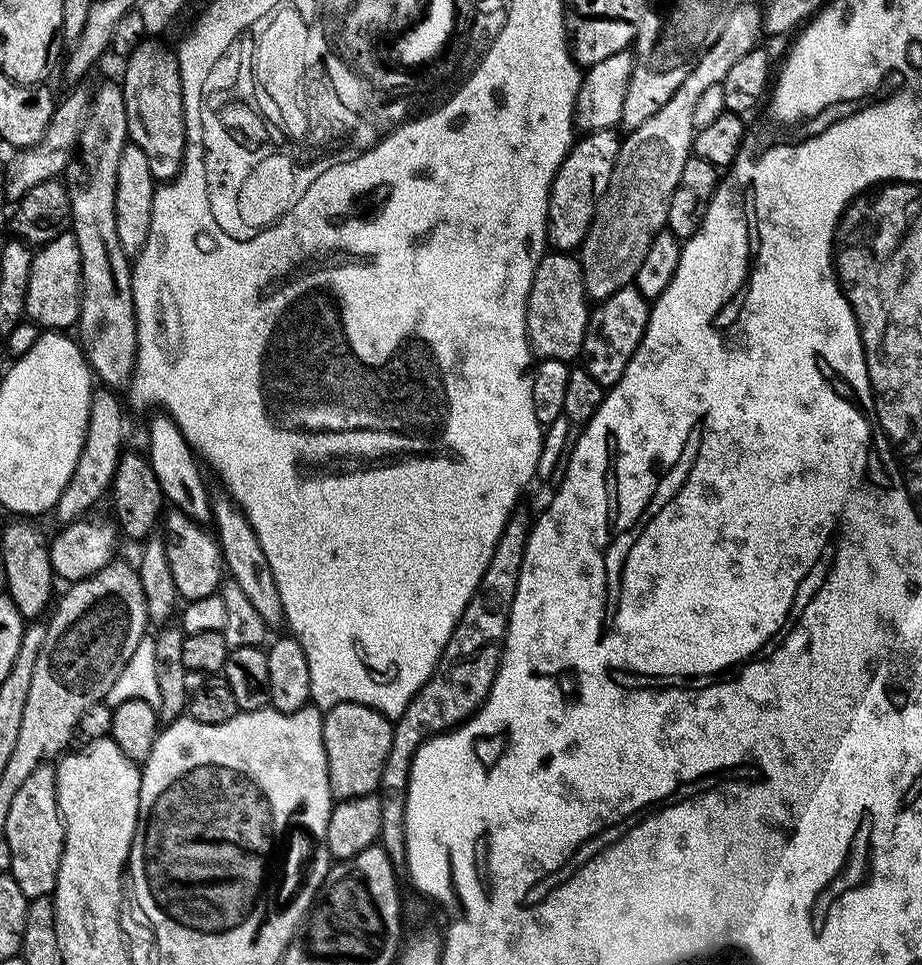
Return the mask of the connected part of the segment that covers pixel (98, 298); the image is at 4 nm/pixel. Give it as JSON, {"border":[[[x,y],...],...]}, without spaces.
{"border":[[[119,83],[104,84],[95,89],[92,106],[88,109],[88,119],[80,132],[78,145],[78,162],[73,162],[66,169],[66,187],[70,202],[70,231],[78,242],[82,258],[82,295],[80,298],[80,319],[78,343],[84,351],[84,359],[92,369],[92,375],[103,387],[113,390],[127,389],[132,383],[136,369],[136,307],[132,297],[132,268],[130,257],[122,250],[118,242],[116,229],[116,175],[118,158],[125,144],[129,143],[128,119],[124,105],[124,90]]]}

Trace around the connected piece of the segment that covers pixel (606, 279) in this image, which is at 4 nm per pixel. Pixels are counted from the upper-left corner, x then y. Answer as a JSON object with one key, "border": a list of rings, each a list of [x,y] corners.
{"border":[[[742,2],[726,18],[726,26],[722,26],[722,34],[718,34],[718,42],[710,46],[700,56],[700,60],[690,70],[690,74],[678,86],[678,90],[665,104],[642,122],[642,126],[631,129],[623,137],[620,145],[620,153],[616,159],[616,171],[613,172],[608,189],[596,206],[596,216],[588,227],[588,233],[583,244],[578,249],[578,259],[584,266],[584,289],[588,291],[593,301],[605,300],[610,294],[614,294],[619,288],[627,288],[635,281],[638,266],[642,266],[642,258],[646,258],[646,250],[650,250],[650,242],[659,232],[665,231],[668,222],[668,207],[670,198],[674,194],[674,186],[678,186],[678,178],[682,174],[682,166],[686,166],[690,153],[694,148],[694,106],[699,98],[710,86],[723,84],[726,74],[730,74],[730,66],[742,58],[742,54],[749,52],[751,48],[757,47],[756,40],[762,36],[762,12],[759,7],[748,2]]]}

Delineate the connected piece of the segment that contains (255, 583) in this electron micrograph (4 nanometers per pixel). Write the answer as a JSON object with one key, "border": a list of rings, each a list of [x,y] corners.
{"border":[[[213,491],[211,527],[214,529],[216,543],[220,546],[220,558],[224,562],[227,575],[246,594],[254,610],[262,614],[269,626],[283,625],[284,607],[282,594],[278,594],[278,582],[274,582],[274,570],[270,570],[270,562],[266,558],[266,550],[262,550],[262,542],[258,542],[258,534],[254,534],[254,526],[250,526],[248,515],[240,503],[229,496],[227,491]]]}

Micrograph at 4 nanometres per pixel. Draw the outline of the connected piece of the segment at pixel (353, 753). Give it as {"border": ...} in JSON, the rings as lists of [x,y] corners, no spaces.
{"border":[[[342,702],[323,713],[324,749],[330,790],[336,800],[371,796],[380,787],[382,770],[392,745],[393,721],[365,704]]]}

